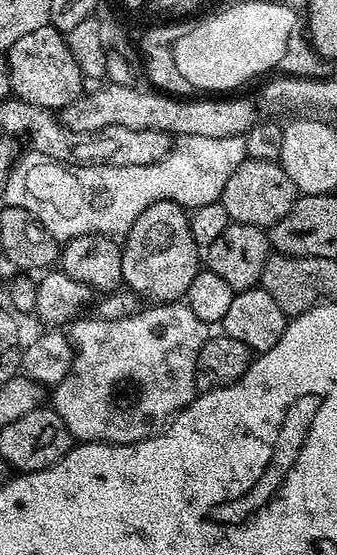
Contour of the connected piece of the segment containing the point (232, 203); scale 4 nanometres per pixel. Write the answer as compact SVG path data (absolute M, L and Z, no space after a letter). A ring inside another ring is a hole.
M247 159L240 163L234 174L230 174L218 202L226 210L231 223L267 230L290 214L297 199L294 182L290 182L286 170L279 163Z

